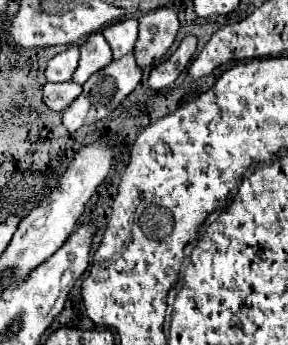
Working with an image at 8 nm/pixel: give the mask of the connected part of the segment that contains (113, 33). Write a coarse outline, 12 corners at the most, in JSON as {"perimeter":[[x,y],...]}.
{"perimeter":[[136,18],[102,30],[114,60],[130,54],[138,40]]}

